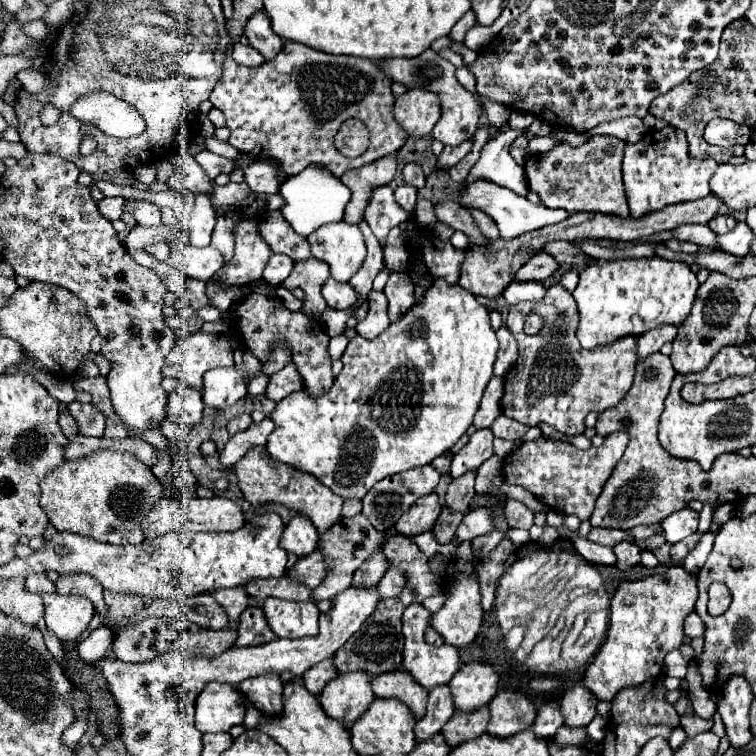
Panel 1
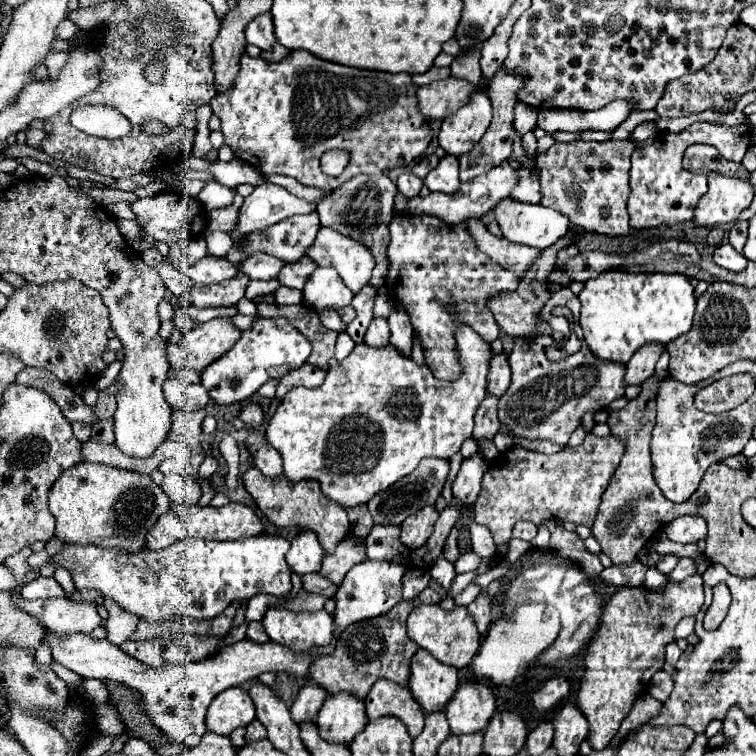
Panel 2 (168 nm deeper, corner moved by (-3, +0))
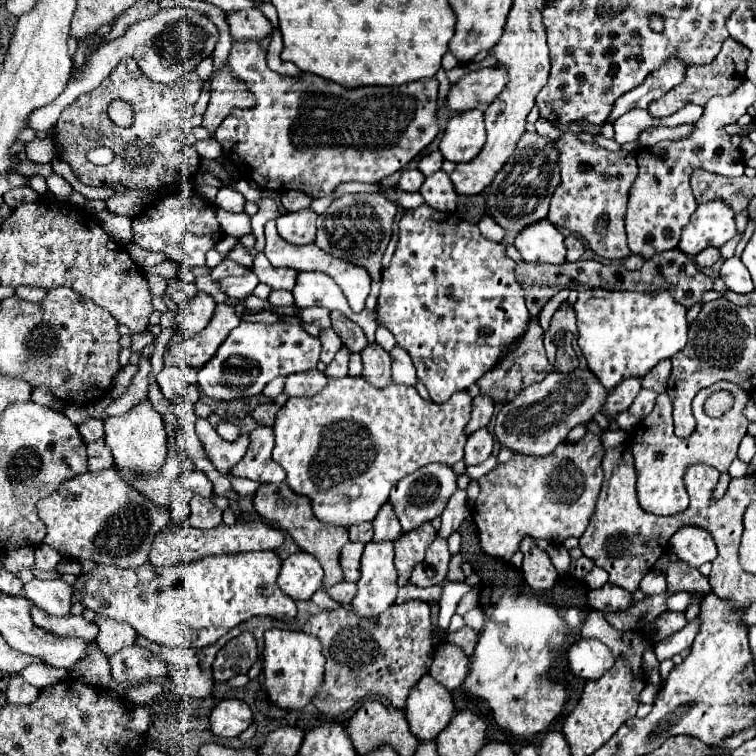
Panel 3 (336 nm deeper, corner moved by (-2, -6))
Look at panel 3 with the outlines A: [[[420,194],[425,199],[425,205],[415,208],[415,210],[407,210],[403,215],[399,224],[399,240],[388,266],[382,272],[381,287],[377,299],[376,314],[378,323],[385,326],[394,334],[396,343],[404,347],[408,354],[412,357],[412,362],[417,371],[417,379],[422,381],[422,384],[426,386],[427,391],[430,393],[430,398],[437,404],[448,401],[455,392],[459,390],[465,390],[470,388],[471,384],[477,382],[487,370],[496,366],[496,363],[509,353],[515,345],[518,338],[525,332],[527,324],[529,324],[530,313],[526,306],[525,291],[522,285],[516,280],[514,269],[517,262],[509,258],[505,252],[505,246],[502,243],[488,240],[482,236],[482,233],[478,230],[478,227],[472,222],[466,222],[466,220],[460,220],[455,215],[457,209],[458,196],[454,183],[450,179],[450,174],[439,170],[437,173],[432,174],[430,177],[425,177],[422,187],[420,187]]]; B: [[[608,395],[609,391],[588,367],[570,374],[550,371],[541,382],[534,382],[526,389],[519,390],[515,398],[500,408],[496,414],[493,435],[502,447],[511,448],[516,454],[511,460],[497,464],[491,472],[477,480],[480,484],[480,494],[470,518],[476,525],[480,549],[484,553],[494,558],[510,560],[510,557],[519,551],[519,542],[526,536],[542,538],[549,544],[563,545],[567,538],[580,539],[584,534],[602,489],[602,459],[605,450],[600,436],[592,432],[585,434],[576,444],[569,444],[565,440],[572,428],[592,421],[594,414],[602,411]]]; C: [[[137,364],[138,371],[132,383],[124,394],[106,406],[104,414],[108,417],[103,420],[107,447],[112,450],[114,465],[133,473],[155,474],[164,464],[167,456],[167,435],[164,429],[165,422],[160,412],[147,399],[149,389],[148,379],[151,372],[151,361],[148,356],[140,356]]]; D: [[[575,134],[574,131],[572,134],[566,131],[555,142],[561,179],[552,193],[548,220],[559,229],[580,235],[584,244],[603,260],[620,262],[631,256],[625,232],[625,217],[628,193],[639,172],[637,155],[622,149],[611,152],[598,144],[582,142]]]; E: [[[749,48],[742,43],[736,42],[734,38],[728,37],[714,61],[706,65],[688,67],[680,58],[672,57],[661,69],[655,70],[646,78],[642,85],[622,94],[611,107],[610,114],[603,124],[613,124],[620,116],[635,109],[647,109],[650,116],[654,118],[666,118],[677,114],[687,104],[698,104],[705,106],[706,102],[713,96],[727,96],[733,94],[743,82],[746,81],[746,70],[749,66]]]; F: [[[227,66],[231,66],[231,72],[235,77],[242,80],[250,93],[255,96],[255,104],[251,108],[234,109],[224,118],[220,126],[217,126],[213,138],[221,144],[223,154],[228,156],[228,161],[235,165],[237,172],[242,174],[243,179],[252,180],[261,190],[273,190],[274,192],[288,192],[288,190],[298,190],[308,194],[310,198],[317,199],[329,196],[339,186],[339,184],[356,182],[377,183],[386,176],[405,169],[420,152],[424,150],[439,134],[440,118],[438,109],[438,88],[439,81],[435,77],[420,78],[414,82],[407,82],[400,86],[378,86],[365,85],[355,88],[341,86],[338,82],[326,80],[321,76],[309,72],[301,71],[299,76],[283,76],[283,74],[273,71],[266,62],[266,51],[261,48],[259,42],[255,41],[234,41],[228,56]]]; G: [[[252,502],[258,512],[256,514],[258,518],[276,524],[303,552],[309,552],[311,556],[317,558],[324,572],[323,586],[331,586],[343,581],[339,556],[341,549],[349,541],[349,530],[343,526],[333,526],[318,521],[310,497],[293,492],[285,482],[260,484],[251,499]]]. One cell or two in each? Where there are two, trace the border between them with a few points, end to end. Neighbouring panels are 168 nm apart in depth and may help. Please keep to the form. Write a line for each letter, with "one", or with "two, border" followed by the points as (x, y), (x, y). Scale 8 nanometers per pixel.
A: two, border (425, 205), (429, 205), (440, 212), (454, 213)
B: two, border (564, 441), (544, 455), (516, 453)
C: two, border (147, 399), (139, 401), (121, 414), (108, 418)
D: one
E: two, border (689, 67), (684, 73), (683, 78), (658, 99), (652, 101), (647, 109)
F: one
G: one

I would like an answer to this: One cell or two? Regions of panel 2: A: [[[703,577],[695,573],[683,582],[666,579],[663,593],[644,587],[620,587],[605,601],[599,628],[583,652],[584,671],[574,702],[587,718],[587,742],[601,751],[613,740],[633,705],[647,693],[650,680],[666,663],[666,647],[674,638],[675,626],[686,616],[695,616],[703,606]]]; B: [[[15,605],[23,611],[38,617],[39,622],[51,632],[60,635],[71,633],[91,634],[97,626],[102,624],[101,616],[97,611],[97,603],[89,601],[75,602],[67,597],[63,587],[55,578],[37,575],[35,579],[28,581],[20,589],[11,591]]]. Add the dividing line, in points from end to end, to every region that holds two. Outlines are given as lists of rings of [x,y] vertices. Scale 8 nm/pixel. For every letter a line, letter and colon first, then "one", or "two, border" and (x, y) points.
A: one
B: two, border (20, 589), (19, 593), (28, 599), (41, 598), (43, 600), (48, 597), (66, 596)

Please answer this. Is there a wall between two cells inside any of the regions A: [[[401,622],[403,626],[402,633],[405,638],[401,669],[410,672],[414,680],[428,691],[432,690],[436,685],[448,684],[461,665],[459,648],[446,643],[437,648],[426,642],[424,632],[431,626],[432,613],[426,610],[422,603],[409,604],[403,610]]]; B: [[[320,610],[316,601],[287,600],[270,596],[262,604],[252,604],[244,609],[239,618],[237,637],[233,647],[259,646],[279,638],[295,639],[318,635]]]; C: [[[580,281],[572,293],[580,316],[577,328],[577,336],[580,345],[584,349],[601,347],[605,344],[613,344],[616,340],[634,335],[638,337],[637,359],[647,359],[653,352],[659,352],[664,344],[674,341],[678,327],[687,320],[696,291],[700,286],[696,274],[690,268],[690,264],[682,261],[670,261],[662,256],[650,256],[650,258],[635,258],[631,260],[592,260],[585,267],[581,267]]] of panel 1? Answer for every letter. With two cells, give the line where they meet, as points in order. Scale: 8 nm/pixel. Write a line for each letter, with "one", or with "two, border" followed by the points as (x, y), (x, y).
A: one
B: two, border (262, 604), (264, 618), (268, 626), (279, 637)
C: two, border (677, 327), (673, 323), (662, 323), (650, 330), (644, 331), (638, 337)

